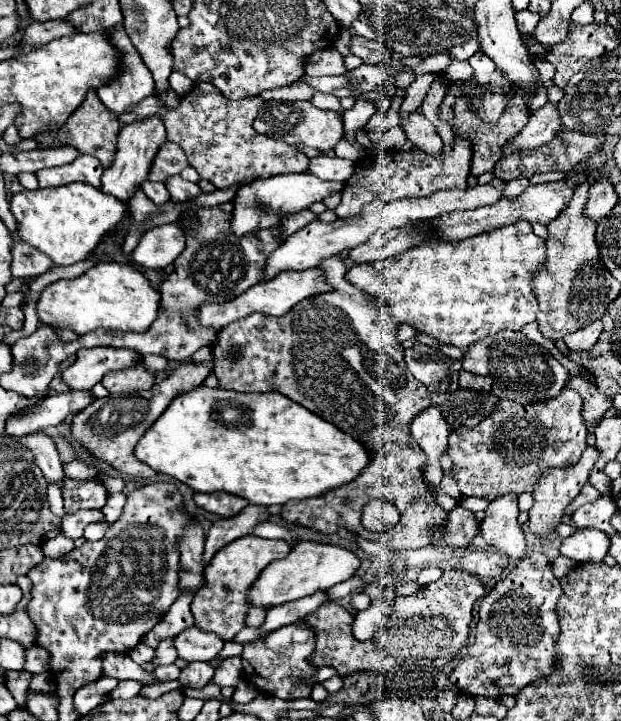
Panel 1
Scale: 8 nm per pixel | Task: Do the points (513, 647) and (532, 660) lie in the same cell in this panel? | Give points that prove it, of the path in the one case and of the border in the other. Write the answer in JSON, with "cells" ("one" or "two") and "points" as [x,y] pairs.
{"cells":"one","points":[[522,675]]}

